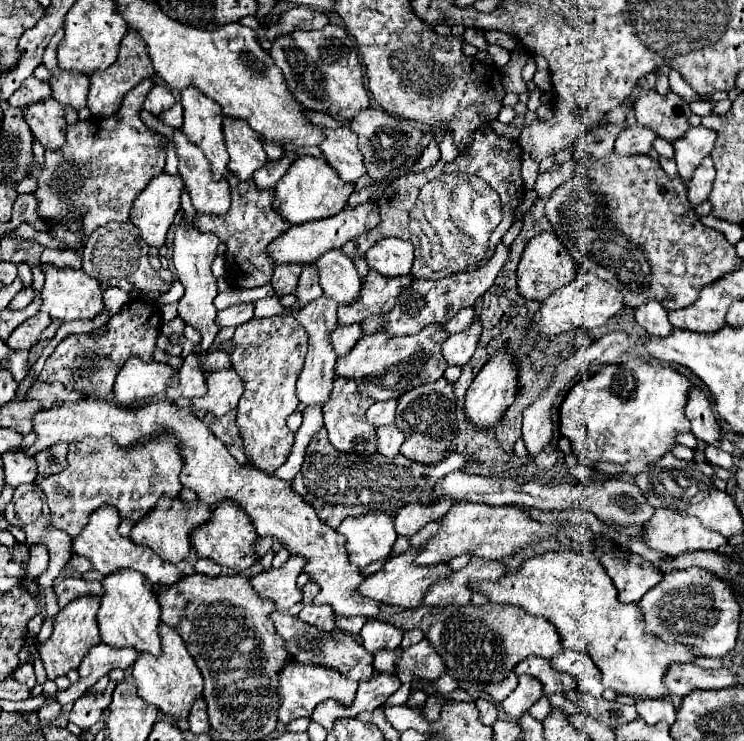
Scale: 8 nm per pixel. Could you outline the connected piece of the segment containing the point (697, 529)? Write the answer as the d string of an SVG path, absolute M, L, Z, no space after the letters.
M659 508L645 524L645 544L667 556L697 550L717 550L727 544L727 538L711 532L699 524L693 516L683 516L665 508Z

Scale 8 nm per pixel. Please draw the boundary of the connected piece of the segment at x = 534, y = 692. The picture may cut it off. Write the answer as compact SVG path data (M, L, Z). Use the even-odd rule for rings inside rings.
M519 676L519 686L513 690L511 696L507 696L501 706L503 712L511 718L517 720L523 712L527 712L539 698L543 696L541 682L535 680L533 676Z

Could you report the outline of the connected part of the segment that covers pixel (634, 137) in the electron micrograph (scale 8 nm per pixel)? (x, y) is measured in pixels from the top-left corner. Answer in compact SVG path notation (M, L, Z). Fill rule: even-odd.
M629 126L625 128L617 142L615 142L615 154L619 156L635 156L635 154L649 154L651 144L655 140L655 132L651 128L643 126Z

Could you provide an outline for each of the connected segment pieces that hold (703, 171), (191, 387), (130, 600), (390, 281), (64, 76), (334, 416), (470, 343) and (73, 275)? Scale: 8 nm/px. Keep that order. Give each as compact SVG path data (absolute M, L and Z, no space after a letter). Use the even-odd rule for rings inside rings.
M707 156L707 158L703 158L703 162L697 166L691 180L687 182L687 198L693 206L707 200L713 180L715 180L715 168L713 168L711 158Z
M189 354L183 360L183 366L179 370L179 384L165 392L167 400L177 400L181 396L185 398L199 398L207 394L207 380L205 374L199 368L199 358L195 354Z
M119 570L111 576L103 578L105 594L101 596L101 608L97 614L101 642L113 646L113 648L125 648L131 646L139 654L149 652L153 656L161 654L161 636L159 636L159 602L151 586L145 584L145 576L135 570Z
M369 270L365 278L361 278L363 292L355 304L341 304L337 308L339 324L349 326L355 322L363 322L367 316L373 314L387 314L397 302L399 292L409 286L413 276L399 276L399 278L385 278L379 272Z
M61 70L61 76L51 76L51 90L53 90L53 98L63 108L73 108L79 112L81 108L87 106L89 76L79 76Z
M335 376L331 400L327 406L323 406L325 428L329 430L329 440L331 440L331 446L335 450L347 452L347 454L375 454L377 452L375 428L365 418L365 412L373 402L375 400L371 400L369 396L361 396L357 392L355 380L345 380L345 378Z
M477 320L469 324L463 332L451 334L441 346L445 362L449 366L465 366L477 348L479 334L481 334L481 324Z
M43 264L43 274L45 274L45 286L41 292L43 304L41 310L47 312L51 318L57 318L61 322L69 320L93 320L103 312L103 292L99 288L99 282L91 276L87 276L83 270L75 268L57 268L53 264Z

